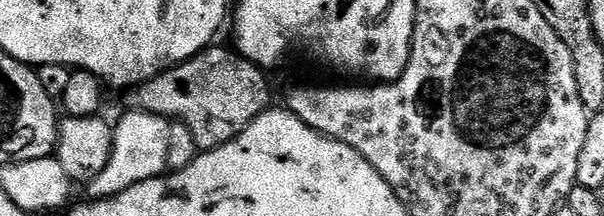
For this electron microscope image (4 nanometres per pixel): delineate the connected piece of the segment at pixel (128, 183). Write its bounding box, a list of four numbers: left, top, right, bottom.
[86,111,169,199]

